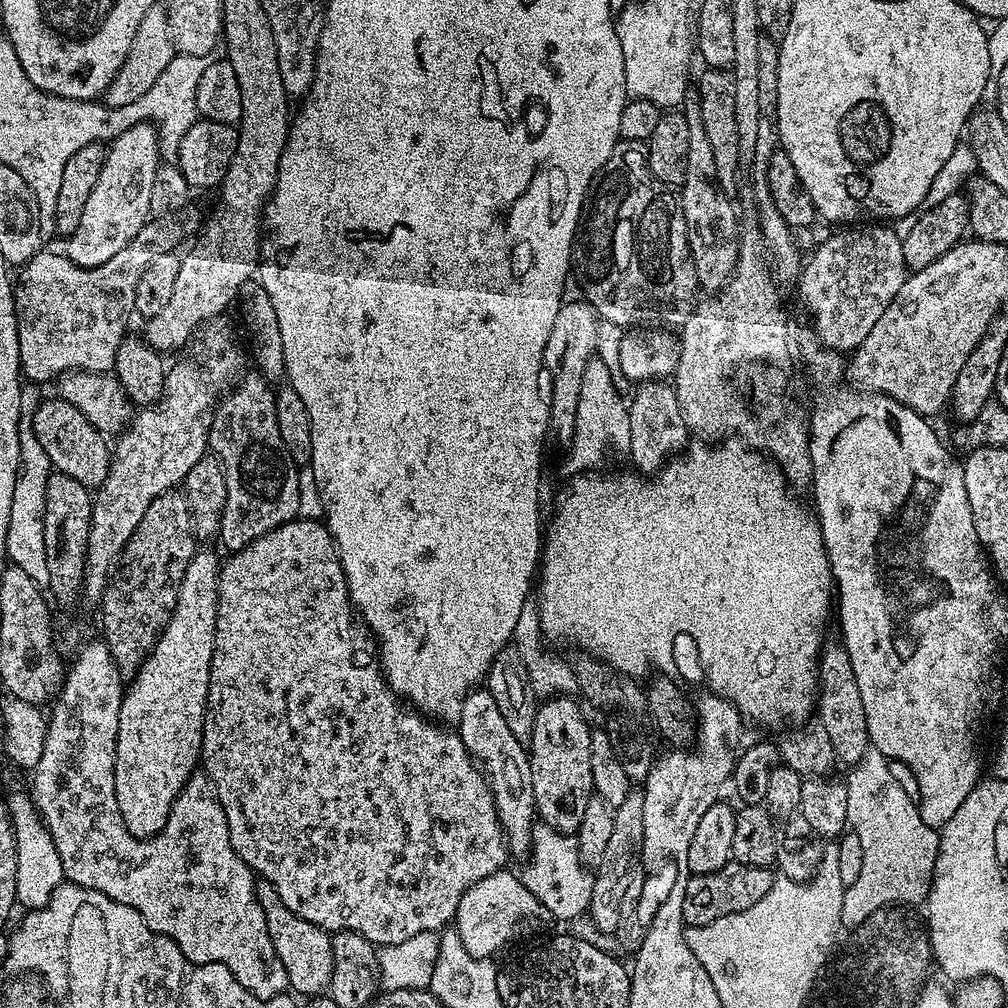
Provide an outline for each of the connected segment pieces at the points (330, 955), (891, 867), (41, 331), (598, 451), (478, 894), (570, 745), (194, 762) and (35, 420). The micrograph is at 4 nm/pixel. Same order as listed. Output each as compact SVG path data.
M256 880L256 897L262 906L262 914L266 914L266 930L286 970L289 989L297 997L304 996L303 998L327 993L334 970L334 950L330 933L325 928L314 926L314 922L306 922L306 918L298 918L298 914L294 914L294 910L290 910L290 906L286 906L286 902L278 898L278 890L274 890L268 880Z
M870 747L865 753L863 758L854 765L851 765L850 771L852 772L846 777L846 814L848 815L847 827L858 834L858 838L862 842L862 870L858 873L858 878L854 878L852 884L847 885L844 890L844 897L842 898L842 914L840 915L840 923L845 929L855 930L860 925L866 923L879 908L886 908L889 906L916 906L919 902L927 901L928 891L932 885L932 871L936 868L936 859L940 853L940 834L935 828L931 828L925 822L922 822L922 817L919 813L919 806L914 799L913 793L907 792L904 789L904 784L898 777L892 773L893 765L889 759L881 754L876 748Z
M168 218L149 219L127 245L102 266L80 267L65 253L41 250L21 267L21 274L17 275L14 282L13 296L19 334L20 369L27 381L43 384L52 378L57 379L66 371L109 373L115 369L118 346L127 335L129 318L135 313L134 297L138 280L154 259L175 251L184 236L184 230L178 223L164 219Z
M597 356L588 360L585 373L582 374L570 439L572 442L562 464L568 476L597 469L594 467L605 460L610 446L614 446L621 454L626 454L630 448L630 416L627 401L614 386L608 367Z
M501 870L474 882L470 890L466 890L460 899L460 908L456 911L454 930L462 938L462 946L472 956L481 958L495 957L499 948L507 946L511 940L527 934L523 922L524 914L537 903L530 890L526 890L523 882L518 882L518 876L509 870Z
M557 695L537 707L529 755L537 817L554 830L569 834L578 832L587 802L594 796L590 770L592 728L574 701L571 695Z
M198 550L192 555L186 566L186 574L182 574L182 582L178 586L174 610L160 631L152 651L140 663L136 675L131 677L120 703L116 727L114 794L118 798L118 810L126 830L140 840L157 836L164 829L172 803L201 763L200 747L204 737L204 709L208 706L212 645L216 643L216 603L221 563L221 557L216 557L212 552Z
M59 398L41 399L32 418L32 429L38 438L42 450L46 450L46 458L50 458L55 471L74 478L74 482L82 482L89 490L95 490L106 482L106 474L112 465L112 448L106 441L105 433L98 431L70 402Z

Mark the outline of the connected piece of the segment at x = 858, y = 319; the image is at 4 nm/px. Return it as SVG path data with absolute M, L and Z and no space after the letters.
M868 222L863 226L848 226L843 230L836 230L833 236L828 236L816 249L812 252L812 257L807 257L806 263L803 265L798 281L798 289L800 288L800 296L804 299L804 304L808 307L808 312L812 315L812 324L816 327L814 332L815 339L819 340L825 348L830 348L834 352L841 354L851 353L859 348L860 343L866 338L866 334L870 334L870 330L874 330L874 322L878 322L878 318L882 318L882 314L886 314L886 310L890 306L890 302L894 302L894 294L898 294L898 290L902 290L906 279L906 269L904 259L902 258L902 239L895 233L892 226L885 226L880 222Z

